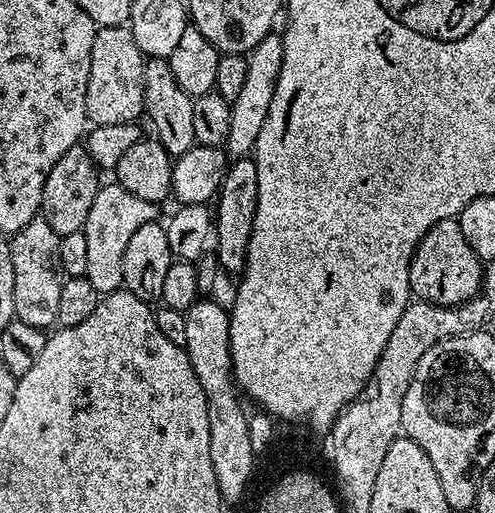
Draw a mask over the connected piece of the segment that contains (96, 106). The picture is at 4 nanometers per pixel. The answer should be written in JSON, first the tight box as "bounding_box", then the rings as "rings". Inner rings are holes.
{"bounding_box":[86,26,145,126],"rings":[[[129,26],[95,30],[86,86],[86,117],[93,126],[132,123],[143,114],[145,64]]]}

